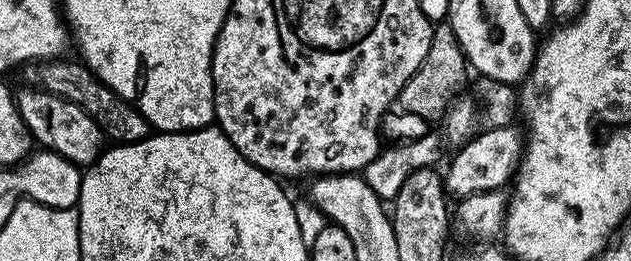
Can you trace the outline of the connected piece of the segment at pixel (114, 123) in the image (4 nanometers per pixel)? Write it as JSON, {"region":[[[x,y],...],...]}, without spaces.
{"region":[[[39,60],[27,62],[21,67],[23,87],[31,90],[46,90],[52,96],[60,96],[88,112],[92,120],[102,129],[103,135],[111,143],[139,142],[150,137],[150,121],[128,100],[124,100],[112,88],[108,88],[81,61],[62,62],[66,60]]]}

